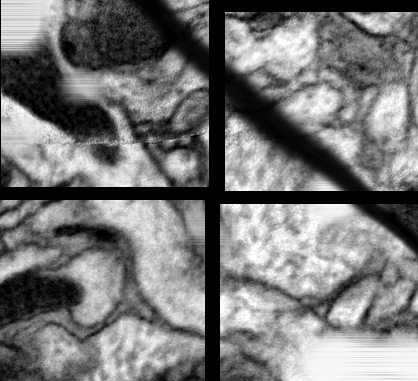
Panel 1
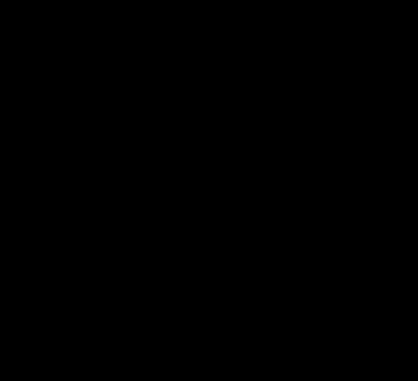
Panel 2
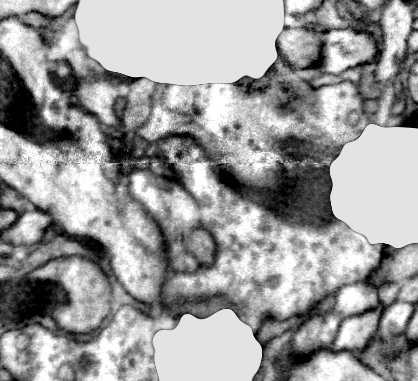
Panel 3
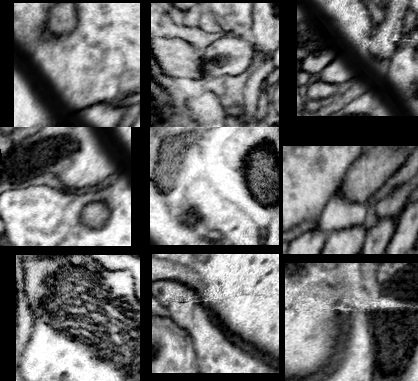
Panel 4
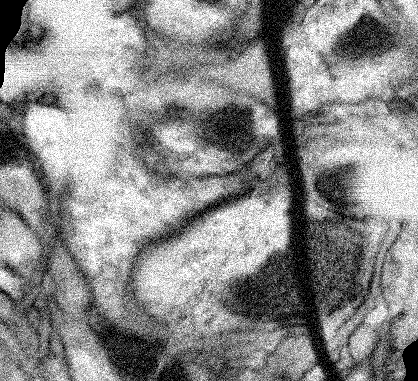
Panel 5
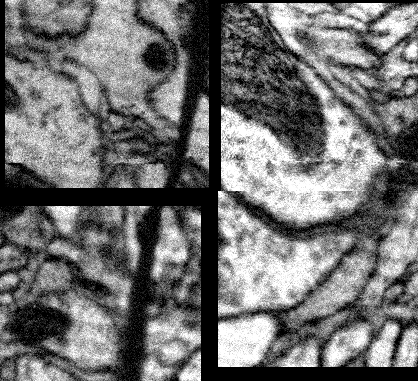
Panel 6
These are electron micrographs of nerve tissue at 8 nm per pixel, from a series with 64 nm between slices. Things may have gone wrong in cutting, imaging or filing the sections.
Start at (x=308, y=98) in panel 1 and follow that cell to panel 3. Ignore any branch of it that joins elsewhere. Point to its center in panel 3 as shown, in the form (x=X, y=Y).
(x=342, y=48)

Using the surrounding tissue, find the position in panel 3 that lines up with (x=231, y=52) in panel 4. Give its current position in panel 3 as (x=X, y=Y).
(x=364, y=38)

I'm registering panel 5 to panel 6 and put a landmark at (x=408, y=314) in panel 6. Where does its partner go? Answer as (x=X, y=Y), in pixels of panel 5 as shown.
(x=11, y=302)

